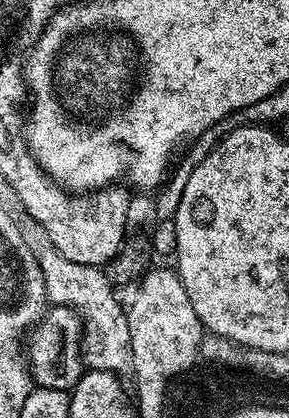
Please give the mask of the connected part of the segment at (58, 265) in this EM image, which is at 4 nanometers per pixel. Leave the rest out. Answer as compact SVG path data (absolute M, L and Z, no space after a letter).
M23 217L20 225L28 249L42 266L41 277L42 285L46 288L46 298L53 305L73 310L82 323L80 353L85 365L91 370L107 370L119 376L125 375L125 370L127 373L132 366L132 340L128 336L126 310L114 295L115 287L107 271L88 264L74 264L72 260L60 256L45 232L31 218Z

